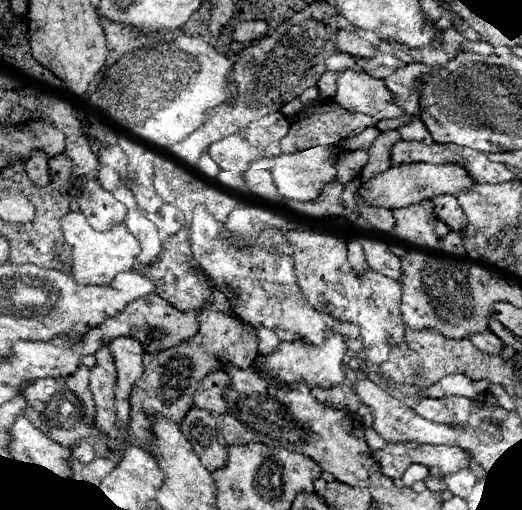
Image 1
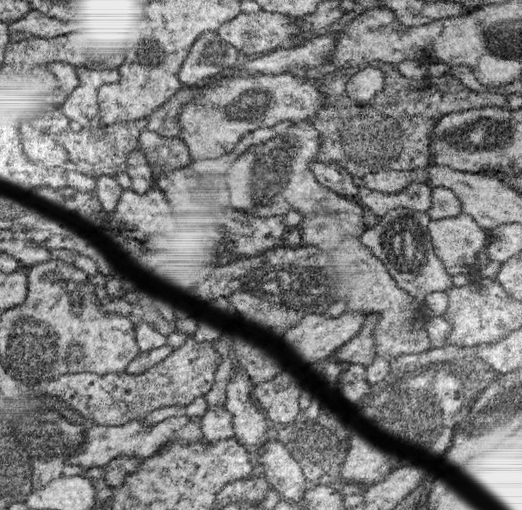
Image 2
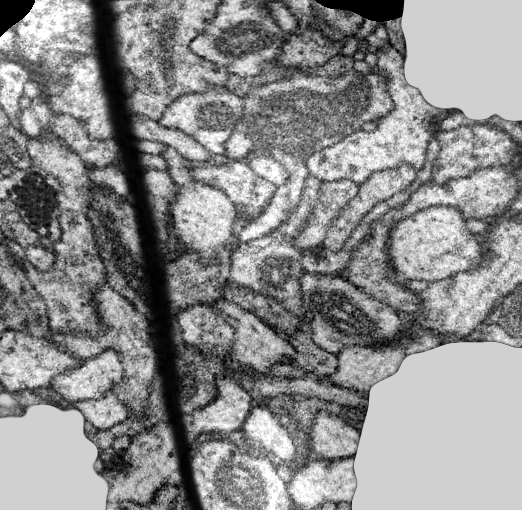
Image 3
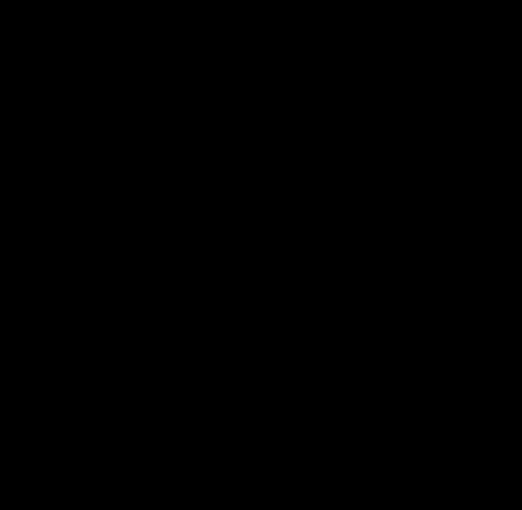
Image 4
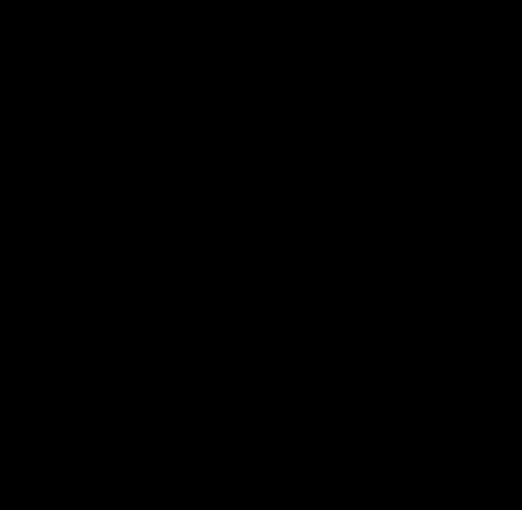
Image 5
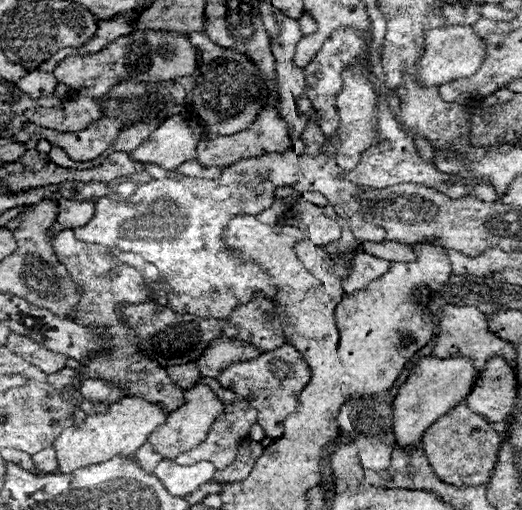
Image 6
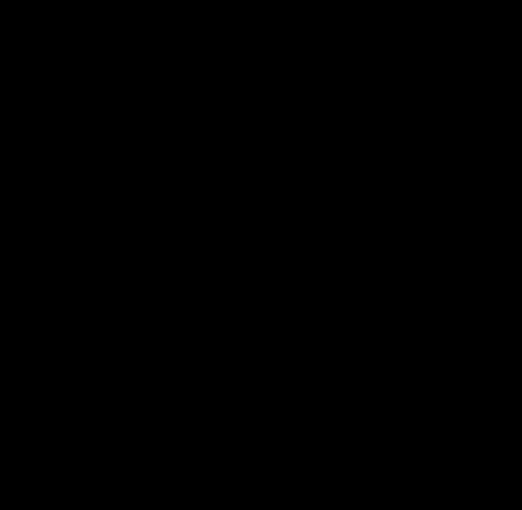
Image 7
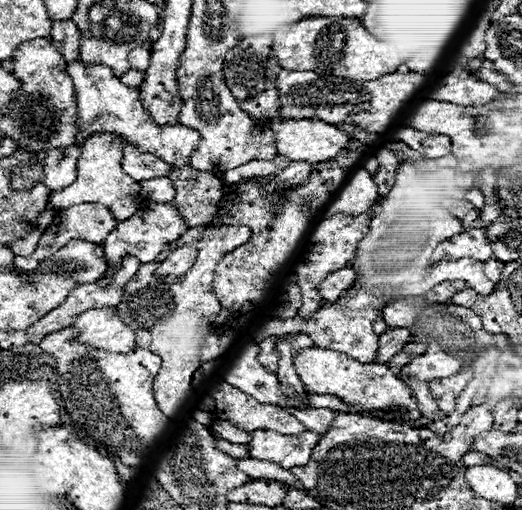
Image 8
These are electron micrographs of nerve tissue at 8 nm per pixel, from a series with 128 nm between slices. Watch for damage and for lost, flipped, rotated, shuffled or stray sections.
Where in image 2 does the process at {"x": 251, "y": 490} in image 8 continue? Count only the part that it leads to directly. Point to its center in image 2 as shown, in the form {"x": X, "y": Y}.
{"x": 327, "y": 507}

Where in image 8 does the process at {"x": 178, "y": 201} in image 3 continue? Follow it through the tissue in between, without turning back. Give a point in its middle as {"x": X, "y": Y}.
{"x": 167, "y": 319}

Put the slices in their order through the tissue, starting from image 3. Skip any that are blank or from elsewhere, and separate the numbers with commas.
3, 6, 8, 1, 2

